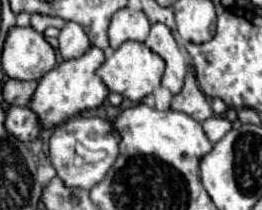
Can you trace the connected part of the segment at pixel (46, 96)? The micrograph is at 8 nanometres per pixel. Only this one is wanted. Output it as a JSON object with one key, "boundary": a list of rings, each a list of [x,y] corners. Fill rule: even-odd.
{"boundary":[[[93,46],[85,56],[75,58],[75,60],[65,60],[59,66],[55,66],[55,70],[47,72],[41,80],[39,86],[35,90],[35,94],[31,96],[29,108],[37,114],[39,126],[41,128],[53,128],[57,124],[67,122],[71,116],[89,110],[89,108],[97,108],[103,104],[103,100],[107,98],[109,90],[103,84],[103,80],[97,76],[97,68],[105,62],[103,52]]]}

